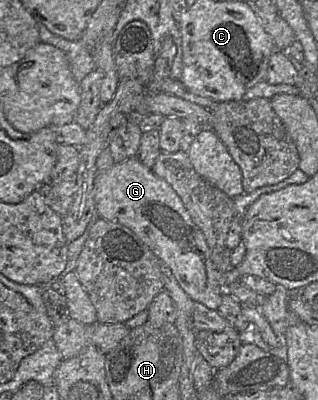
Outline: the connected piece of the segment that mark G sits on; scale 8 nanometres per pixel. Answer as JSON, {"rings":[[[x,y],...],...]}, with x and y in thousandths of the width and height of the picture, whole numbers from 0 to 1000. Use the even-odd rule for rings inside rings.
{"rings":[[[434,390],[412,393],[305,428],[296,450],[296,505],[308,540],[406,570],[538,678],[557,708],[610,755],[686,778],[701,723],[664,648],[660,623],[635,578],[613,563],[566,493],[528,455],[456,415]]]}

